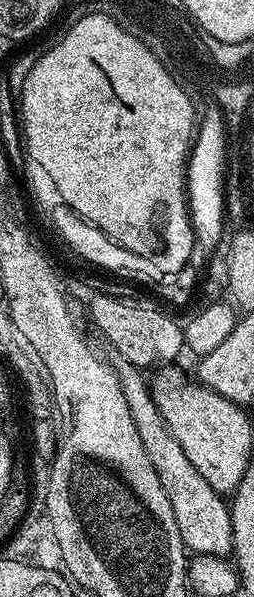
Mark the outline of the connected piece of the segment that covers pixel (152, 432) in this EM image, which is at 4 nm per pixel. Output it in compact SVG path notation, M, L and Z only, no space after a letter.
M119 359L116 364L118 381L124 390L124 398L128 401L128 410L132 413L132 420L136 422L136 430L140 433L140 440L144 442L144 450L148 453L148 459L152 461L152 467L156 470L156 478L160 478L160 486L164 486L164 494L168 494L168 502L172 502L172 514L176 518L176 526L180 530L182 543L186 545L191 553L203 556L212 554L213 556L229 557L234 550L234 531L232 530L232 518L230 517L230 504L208 482L196 471L196 466L188 462L187 455L184 454L184 446L176 442L176 438L170 433L170 428L166 425L166 419L160 414L160 410L154 401L154 395L150 393L150 384L144 377L143 369L129 364L124 359Z

